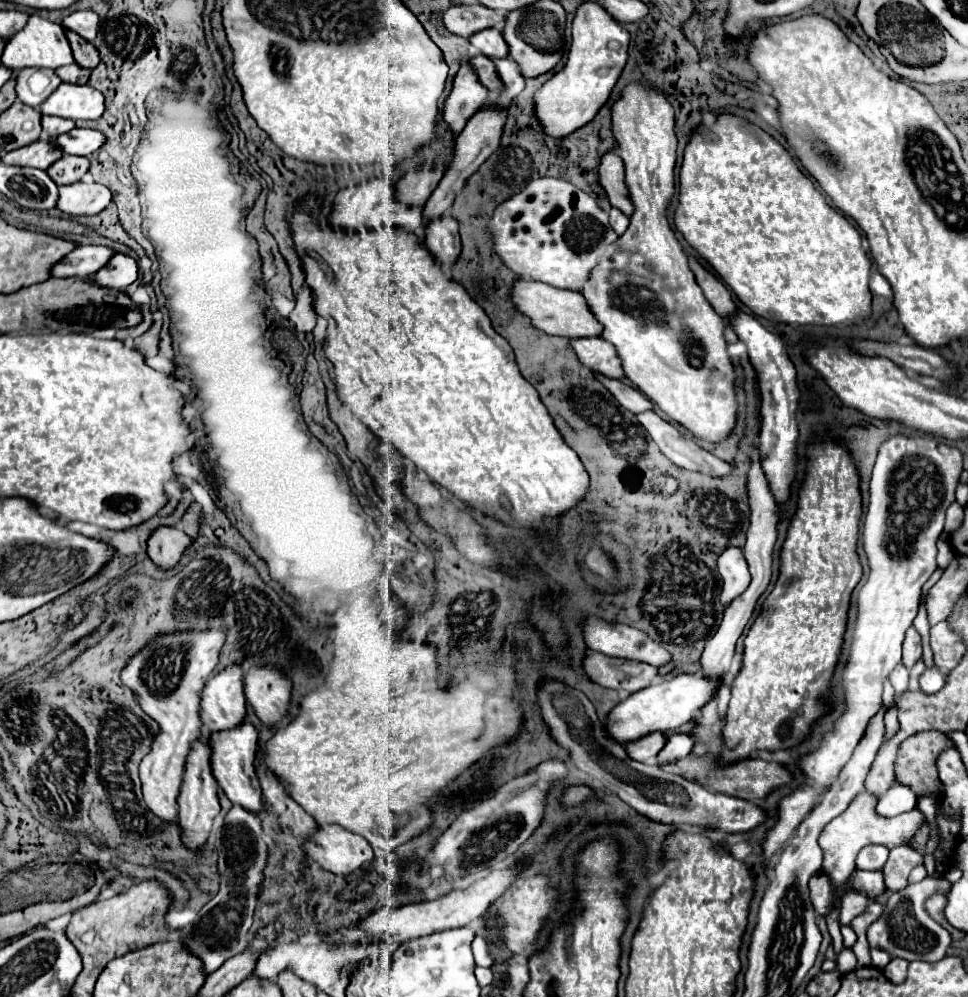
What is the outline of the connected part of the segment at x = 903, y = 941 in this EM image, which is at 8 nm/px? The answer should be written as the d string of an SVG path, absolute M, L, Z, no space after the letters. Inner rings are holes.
M925 878L923 882L917 884L909 884L905 890L895 892L889 896L889 900L885 902L885 910L881 914L879 920L875 920L869 928L867 928L867 940L871 946L881 948L885 952L889 952L891 956L899 956L903 960L923 960L923 962L939 962L947 948L951 946L951 936L949 932L939 926L925 910L923 902L927 900L927 896L941 892L947 894L951 890L951 884L943 878L943 882L933 882L933 878Z

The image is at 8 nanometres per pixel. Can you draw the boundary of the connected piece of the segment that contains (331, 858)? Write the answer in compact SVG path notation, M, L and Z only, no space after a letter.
M319 826L315 836L307 842L305 852L311 860L319 862L321 868L343 876L373 860L369 842L341 826Z

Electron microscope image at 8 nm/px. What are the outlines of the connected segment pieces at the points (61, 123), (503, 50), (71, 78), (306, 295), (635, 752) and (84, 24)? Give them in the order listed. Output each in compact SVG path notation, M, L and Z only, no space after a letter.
M41 116L41 126L49 136L55 136L55 134L65 134L73 130L75 122L67 118L57 118L57 116Z
M497 28L481 30L479 34L473 34L469 42L485 56L489 58L507 58L507 44L503 40L503 34Z
M69 64L69 66L61 66L59 70L55 70L55 74L63 80L63 82L71 82L71 84L85 84L89 78L89 70L83 70L81 66Z
M305 290L299 298L297 298L297 304L293 308L293 312L289 314L289 320L291 324L299 330L299 332L311 332L315 328L315 320L317 320L317 314L311 306L311 292Z
M655 732L655 734L649 734L649 736L643 736L641 740L635 740L635 742L629 742L625 744L625 750L631 758L635 758L637 762L653 762L655 756L661 752L661 748L665 746L667 742L667 736L661 734L661 732Z
M74 12L65 16L61 26L67 30L77 32L79 36L83 36L87 42L95 40L95 34L98 34L101 25L101 18L93 12Z

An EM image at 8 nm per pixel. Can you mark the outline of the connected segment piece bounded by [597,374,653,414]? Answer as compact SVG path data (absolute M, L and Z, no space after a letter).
M597 374L597 378L607 386L607 390L611 390L611 394L617 398L619 404L623 404L623 408L627 408L629 412L633 414L641 414L641 412L647 412L653 408L653 402L643 396L639 390L619 382L619 380L609 380L609 378L603 378Z

